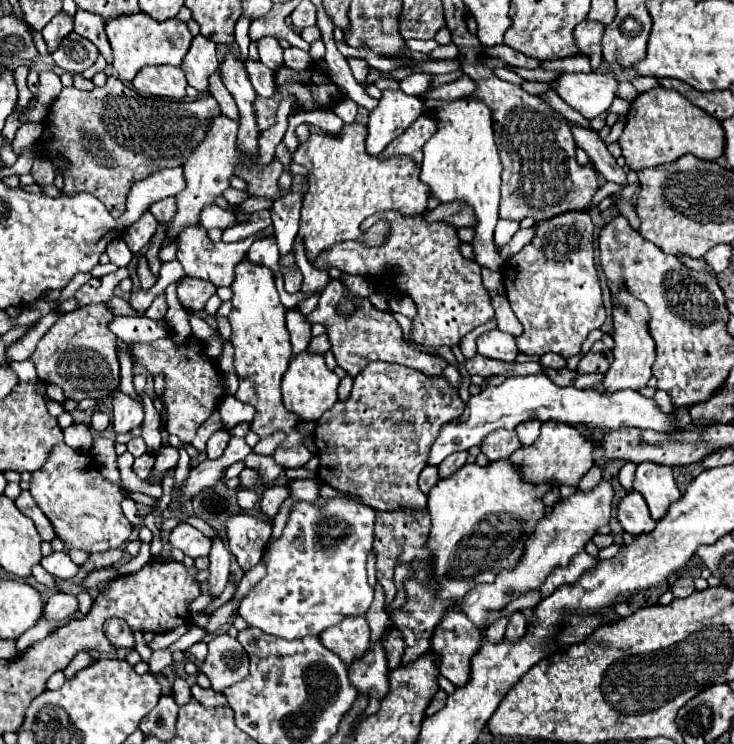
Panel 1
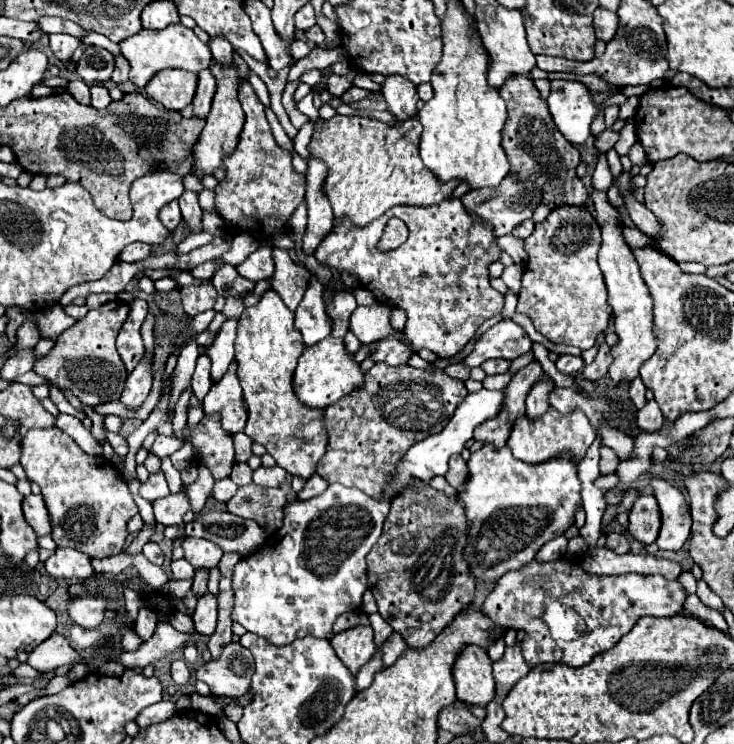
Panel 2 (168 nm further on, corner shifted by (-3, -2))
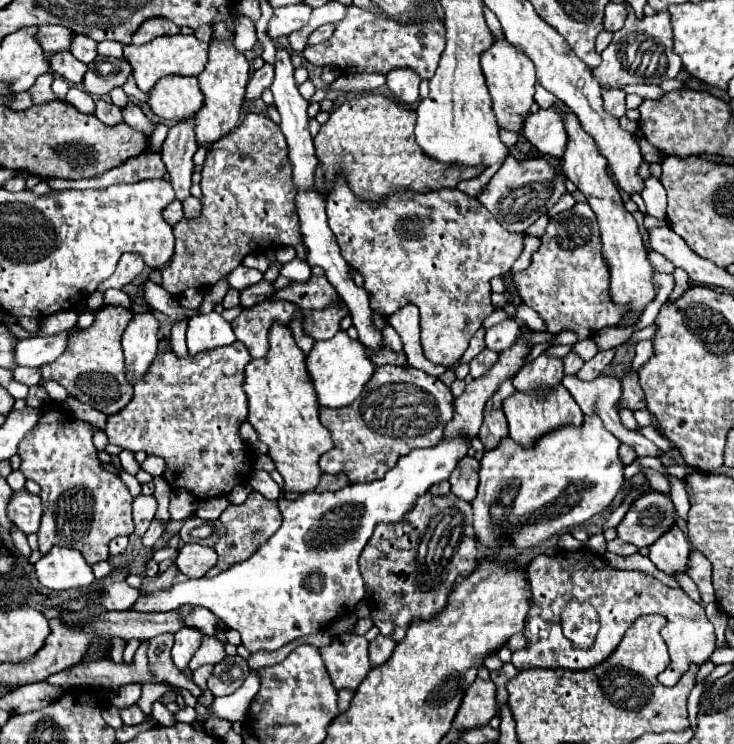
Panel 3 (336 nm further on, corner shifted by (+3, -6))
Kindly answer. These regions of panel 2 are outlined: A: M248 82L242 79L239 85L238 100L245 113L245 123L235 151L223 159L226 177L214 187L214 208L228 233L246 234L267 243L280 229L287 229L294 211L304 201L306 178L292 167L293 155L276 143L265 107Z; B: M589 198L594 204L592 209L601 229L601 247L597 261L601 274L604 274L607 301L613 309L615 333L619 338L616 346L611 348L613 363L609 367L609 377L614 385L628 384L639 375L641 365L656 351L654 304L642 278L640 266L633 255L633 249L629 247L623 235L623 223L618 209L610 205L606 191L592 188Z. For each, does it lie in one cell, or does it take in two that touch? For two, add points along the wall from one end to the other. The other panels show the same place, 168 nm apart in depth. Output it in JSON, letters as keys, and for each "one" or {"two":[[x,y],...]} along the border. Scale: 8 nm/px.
{"A":"one","B":"one"}

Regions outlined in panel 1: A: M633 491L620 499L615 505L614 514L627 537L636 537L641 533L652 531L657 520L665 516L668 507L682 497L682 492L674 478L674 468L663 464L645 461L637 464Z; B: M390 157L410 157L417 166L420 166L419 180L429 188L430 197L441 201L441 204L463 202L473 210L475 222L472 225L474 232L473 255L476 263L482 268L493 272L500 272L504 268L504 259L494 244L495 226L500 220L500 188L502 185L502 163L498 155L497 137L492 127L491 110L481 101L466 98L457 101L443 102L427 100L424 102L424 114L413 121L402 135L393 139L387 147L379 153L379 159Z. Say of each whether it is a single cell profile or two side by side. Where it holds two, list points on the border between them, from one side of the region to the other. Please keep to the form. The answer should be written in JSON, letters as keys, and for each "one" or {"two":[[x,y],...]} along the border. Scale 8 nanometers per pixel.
{"A":{"two":[[633,490],[636,490],[644,498],[650,516],[655,522]]},"B":{"two":[[424,114],[431,115],[437,123],[436,131],[422,146],[420,166]]}}

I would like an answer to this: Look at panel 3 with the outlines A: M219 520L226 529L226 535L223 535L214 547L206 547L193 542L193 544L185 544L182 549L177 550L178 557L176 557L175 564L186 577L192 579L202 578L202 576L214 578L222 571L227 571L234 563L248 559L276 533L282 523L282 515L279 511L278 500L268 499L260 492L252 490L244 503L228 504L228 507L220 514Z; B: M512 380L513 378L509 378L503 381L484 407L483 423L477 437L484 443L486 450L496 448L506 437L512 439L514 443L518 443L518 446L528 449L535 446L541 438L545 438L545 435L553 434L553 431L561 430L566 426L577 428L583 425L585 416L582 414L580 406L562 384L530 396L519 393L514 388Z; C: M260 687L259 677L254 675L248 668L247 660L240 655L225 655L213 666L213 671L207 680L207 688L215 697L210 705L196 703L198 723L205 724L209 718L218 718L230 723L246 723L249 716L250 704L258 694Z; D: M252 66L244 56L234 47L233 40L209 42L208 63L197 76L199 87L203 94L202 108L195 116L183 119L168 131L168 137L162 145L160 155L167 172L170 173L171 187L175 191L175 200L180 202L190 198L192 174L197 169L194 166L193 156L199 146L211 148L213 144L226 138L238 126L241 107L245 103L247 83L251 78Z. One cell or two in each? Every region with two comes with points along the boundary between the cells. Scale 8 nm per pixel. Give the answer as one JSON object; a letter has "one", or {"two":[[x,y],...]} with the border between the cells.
{"A":{"two":[[213,547],[217,558],[213,566],[204,575]]},"B":{"two":[[516,389],[502,403],[508,436]]},"C":{"two":[[252,674],[229,694],[215,696]]},"D":{"two":[[195,116],[194,138],[199,145]]}}

